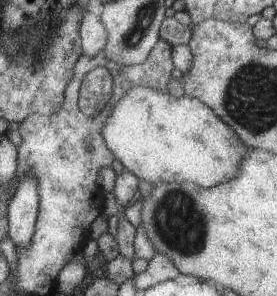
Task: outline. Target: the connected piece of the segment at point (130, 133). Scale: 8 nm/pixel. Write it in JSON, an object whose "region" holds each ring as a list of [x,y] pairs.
{"region":[[[135,85],[131,89],[127,89],[127,93],[123,93],[123,97],[117,97],[116,100],[112,98],[109,101],[109,115],[105,117],[103,125],[100,128],[101,135],[103,136],[105,145],[107,149],[111,151],[115,159],[118,159],[122,163],[122,167],[127,171],[130,171],[139,180],[147,181],[149,183],[156,184],[157,182],[191,182],[195,185],[201,186],[202,188],[208,188],[221,182],[226,182],[231,180],[238,173],[238,167],[240,166],[240,161],[242,157],[246,154],[247,149],[245,145],[241,142],[239,136],[226,124],[223,123],[213,113],[212,109],[209,109],[207,105],[201,103],[199,99],[195,97],[187,97],[187,95],[181,95],[181,97],[173,97],[169,93],[163,93],[163,91],[158,91],[157,88],[143,87],[143,85]]]}

